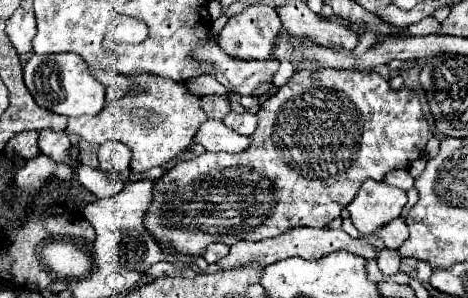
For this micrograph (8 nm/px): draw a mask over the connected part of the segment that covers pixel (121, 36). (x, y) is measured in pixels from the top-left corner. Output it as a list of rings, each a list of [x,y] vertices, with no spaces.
[[[119,18],[117,22],[119,26],[129,26],[129,28],[119,28],[117,32],[111,32],[105,42],[103,48],[107,52],[113,50],[115,44],[141,44],[147,38],[147,26],[135,18]]]

